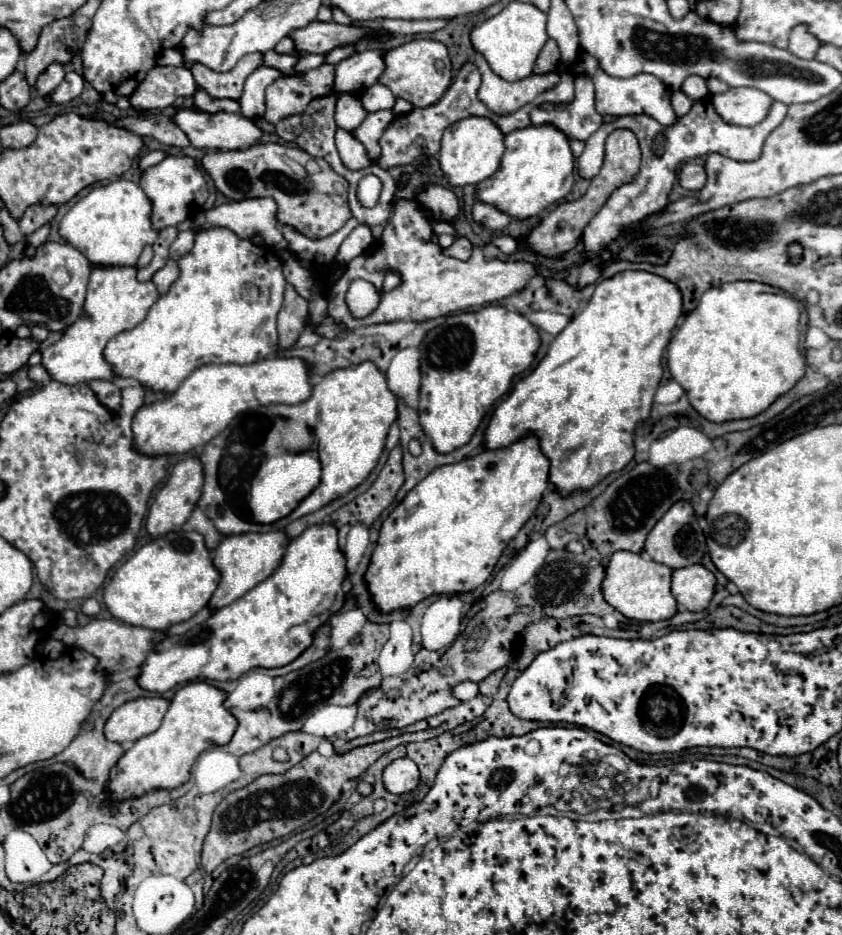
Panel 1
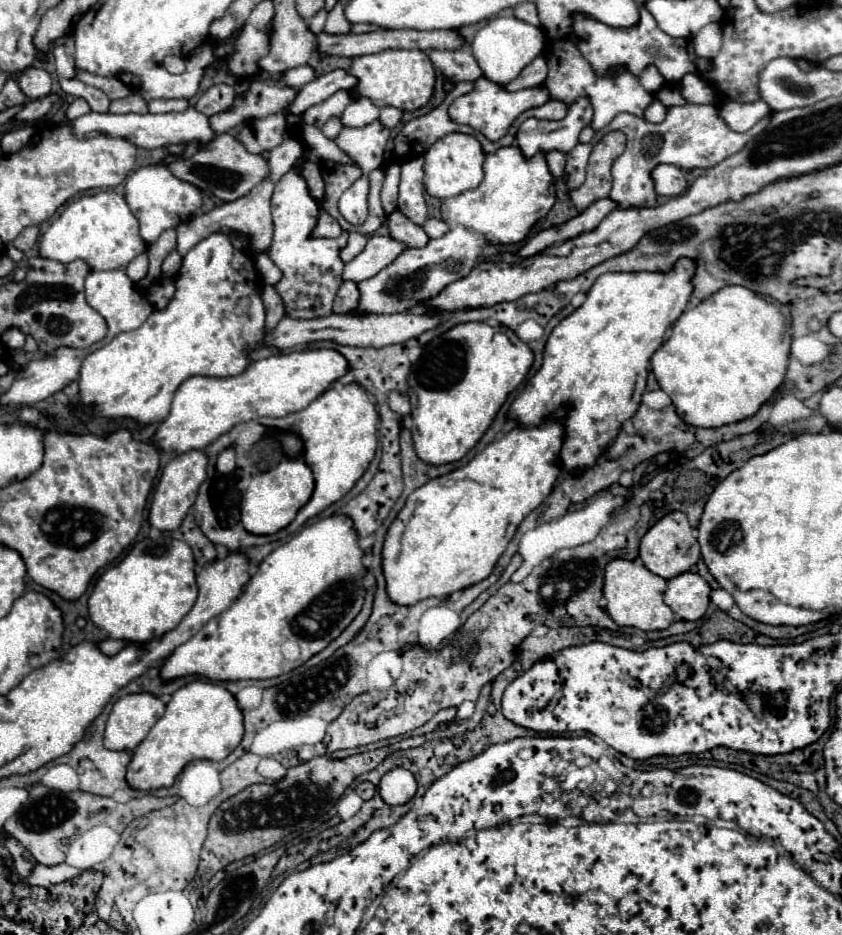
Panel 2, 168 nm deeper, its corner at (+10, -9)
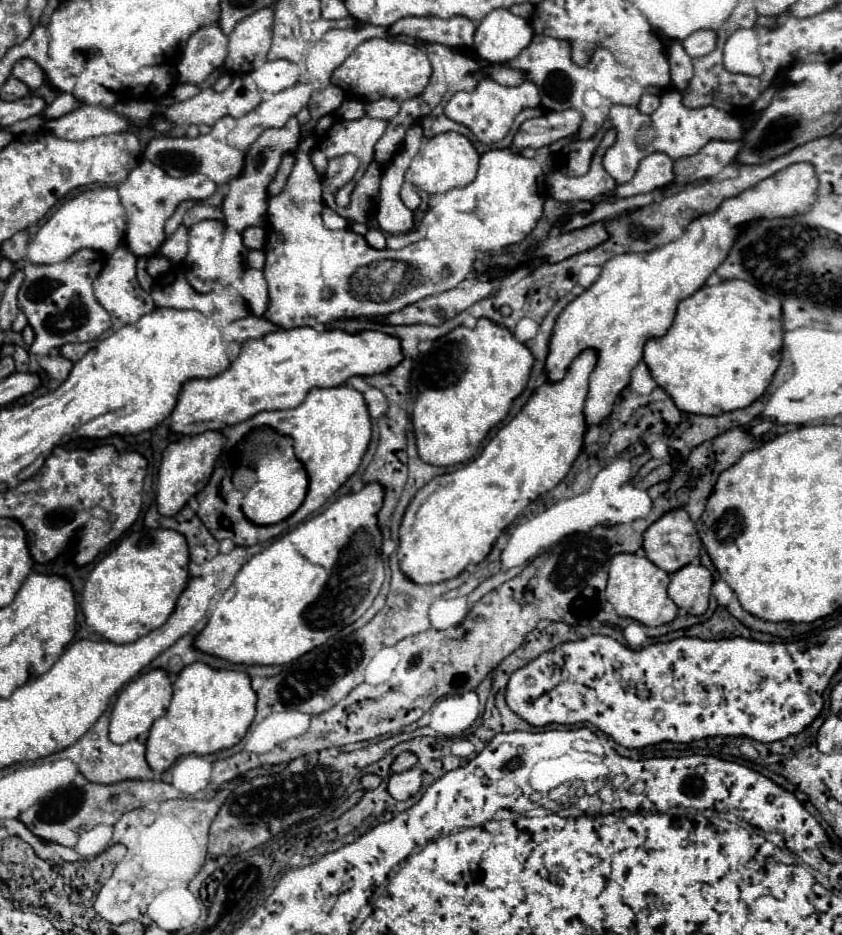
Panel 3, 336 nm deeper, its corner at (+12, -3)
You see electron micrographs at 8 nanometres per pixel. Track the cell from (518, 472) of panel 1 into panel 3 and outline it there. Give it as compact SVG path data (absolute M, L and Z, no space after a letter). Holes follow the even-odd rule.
M582 350L580 356L572 360L566 376L558 382L544 382L526 402L526 406L518 412L518 416L514 416L506 426L502 426L488 442L488 446L474 460L470 460L470 464L450 474L436 476L432 482L428 482L422 490L416 492L400 526L398 560L400 570L408 578L412 578L416 584L436 584L458 576L470 564L482 562L490 554L502 530L540 494L560 484L584 444L584 434L588 430L584 418L584 402L588 394L588 376L594 370L596 360L596 350Z

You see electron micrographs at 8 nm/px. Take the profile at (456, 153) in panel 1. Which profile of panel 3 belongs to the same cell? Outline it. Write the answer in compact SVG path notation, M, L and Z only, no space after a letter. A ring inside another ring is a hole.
M444 132L440 136L434 136L432 140L428 140L418 150L418 154L412 158L412 162L408 166L406 182L414 184L418 190L424 190L428 194L462 188L462 186L468 186L476 178L478 160L480 160L480 156L466 136L462 136L458 132Z

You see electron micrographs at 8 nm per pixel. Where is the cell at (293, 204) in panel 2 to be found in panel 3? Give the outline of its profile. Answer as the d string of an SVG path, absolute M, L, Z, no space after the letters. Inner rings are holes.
M308 134L298 150L294 152L296 164L292 174L286 182L282 194L270 198L268 206L268 228L266 228L266 266L264 278L268 282L268 312L264 318L276 324L282 330L298 328L298 326L316 326L326 324L338 318L372 318L372 316L386 316L398 310L404 310L408 304L414 304L426 296L434 296L456 288L466 274L474 266L474 254L468 250L438 250L430 240L414 242L402 250L376 250L372 248L364 236L352 232L353 222L340 230L330 230L322 224L322 180L312 166L310 150L314 148L314 136Z

